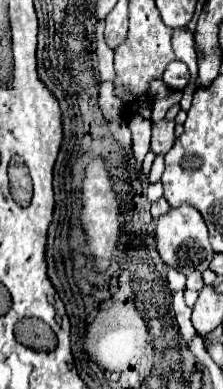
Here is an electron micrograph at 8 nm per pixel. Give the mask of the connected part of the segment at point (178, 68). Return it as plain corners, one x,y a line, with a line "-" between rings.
180,60
170,62
170,64
166,66
166,70
164,70
162,80
164,80
166,84
174,86
176,90
184,90
184,88
186,88
186,84
188,84
188,80
190,80
188,66
186,66
184,62
180,62

